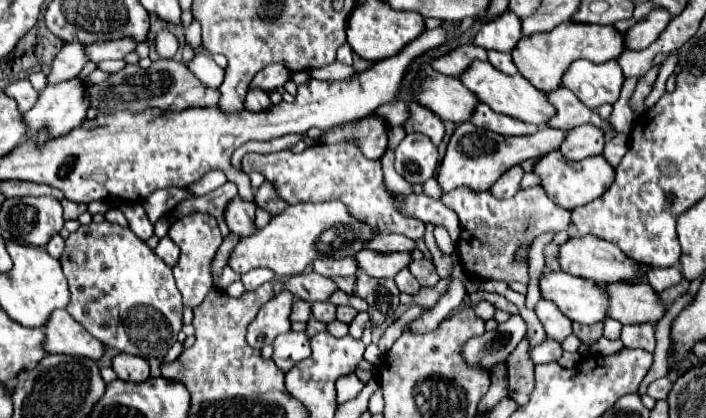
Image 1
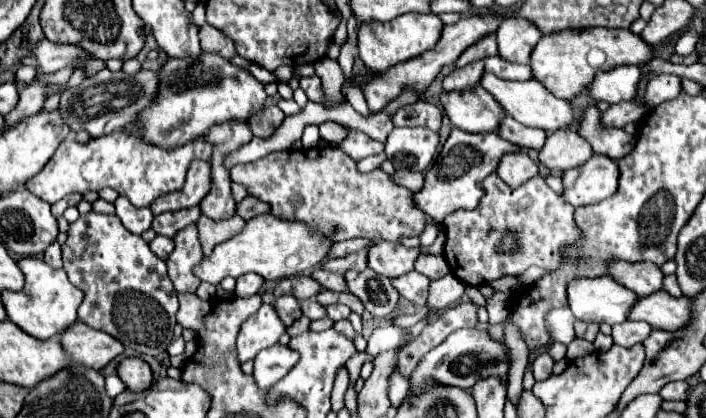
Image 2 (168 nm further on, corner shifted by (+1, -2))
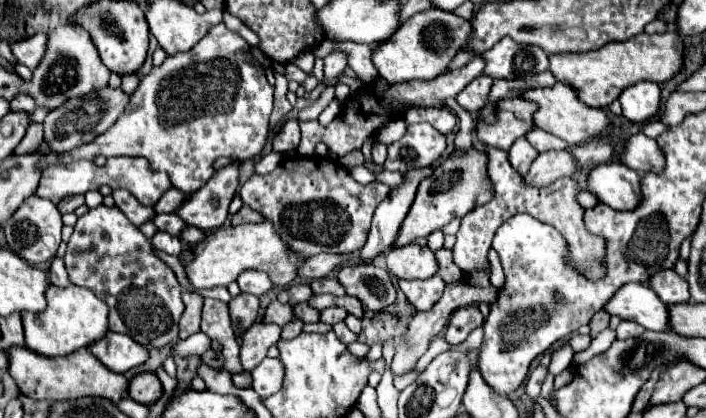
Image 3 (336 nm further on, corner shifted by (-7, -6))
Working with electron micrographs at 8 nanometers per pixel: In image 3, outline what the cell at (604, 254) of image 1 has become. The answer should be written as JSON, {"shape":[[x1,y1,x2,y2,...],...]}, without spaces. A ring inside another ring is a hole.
{"shape":[[674,270,656,272,648,284,666,304,684,304,690,300,688,282,682,276,678,276]]}

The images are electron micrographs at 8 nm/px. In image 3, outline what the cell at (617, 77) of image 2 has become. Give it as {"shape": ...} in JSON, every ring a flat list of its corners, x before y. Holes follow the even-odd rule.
{"shape":[[638,82,620,94,624,118,630,122,650,122,660,114,660,86,654,82]]}

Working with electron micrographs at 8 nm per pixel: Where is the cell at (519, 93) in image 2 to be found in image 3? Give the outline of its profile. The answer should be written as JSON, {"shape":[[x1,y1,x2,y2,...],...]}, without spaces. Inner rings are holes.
{"shape":[[558,82,552,88,532,88,532,90,526,90,522,96,526,100,538,102,538,106,540,106,538,112,534,114,534,124,538,128,542,128,542,130,566,140,570,146,584,144,586,140,610,134,612,128,614,128,614,124,608,118,604,108,590,108,590,106,582,104,582,100,578,100,578,94,572,92,572,88,566,86,566,84]]}

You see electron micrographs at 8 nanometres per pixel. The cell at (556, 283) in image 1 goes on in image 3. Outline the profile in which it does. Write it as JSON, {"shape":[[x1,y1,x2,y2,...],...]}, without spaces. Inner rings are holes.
{"shape":[[624,284,624,288,620,288,606,304,606,312,610,316,616,314,622,320,634,320,646,330,670,330,668,306,648,284]]}

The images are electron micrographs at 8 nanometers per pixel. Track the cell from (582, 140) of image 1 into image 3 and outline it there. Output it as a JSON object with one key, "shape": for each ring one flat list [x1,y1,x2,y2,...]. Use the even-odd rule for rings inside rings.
{"shape":[[550,150,550,152,540,154,534,160,534,164,530,166,530,172,526,172,522,180,526,186,546,188,558,178,572,176,574,172,578,172,578,166,574,164,574,158,568,154,568,150,560,150,560,152]]}

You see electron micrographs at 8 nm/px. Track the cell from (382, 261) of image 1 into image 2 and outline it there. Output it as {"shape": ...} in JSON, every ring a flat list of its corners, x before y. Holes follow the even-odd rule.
{"shape":[[380,240,368,252,368,266,378,274,396,278,396,276,402,276,402,274,414,270,414,262,416,262,418,254,420,254,418,248,408,250,402,244]]}

